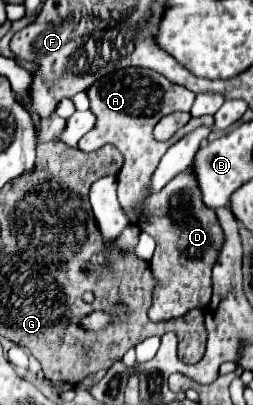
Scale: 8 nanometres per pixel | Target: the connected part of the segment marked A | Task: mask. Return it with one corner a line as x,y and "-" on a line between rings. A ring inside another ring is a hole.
126,68
126,70
116,70
110,76
100,78
98,82
94,82
88,88
88,96
90,96
90,110
96,114
98,122
96,126
84,134
78,142
78,148
84,152
94,152
108,143
118,146
118,150
124,154
124,166
118,174
118,200
122,204
122,208
130,210
138,196
144,192
152,172
156,170
160,158
164,156
164,152
178,142
178,138
184,138
186,132
196,130
198,126
210,126
210,130
214,130
214,118
212,116
202,116
202,118
190,118
186,128
180,128
168,142
158,142
152,136
152,128
154,124
166,116
172,114
176,110
184,110
190,112
196,94
190,92
184,86
172,84
170,80
162,78
162,74
154,72
154,70
146,70
146,68
-
174,92
176,92
176,106
174,106
-
104,124
104,126
100,126

